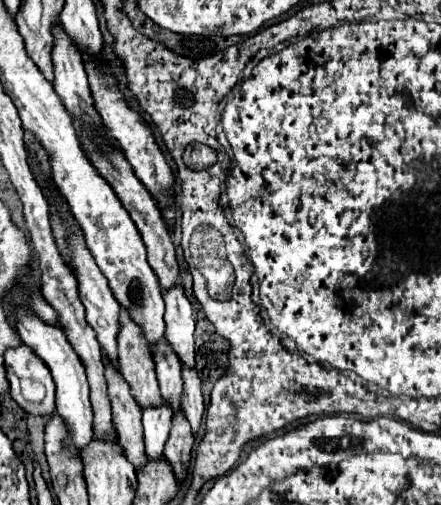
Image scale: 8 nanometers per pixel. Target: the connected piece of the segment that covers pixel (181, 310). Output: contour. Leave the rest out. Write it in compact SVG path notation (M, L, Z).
M174 287L172 291L162 291L166 303L166 339L176 351L180 365L186 369L194 369L194 319L192 305L186 299L182 287Z

